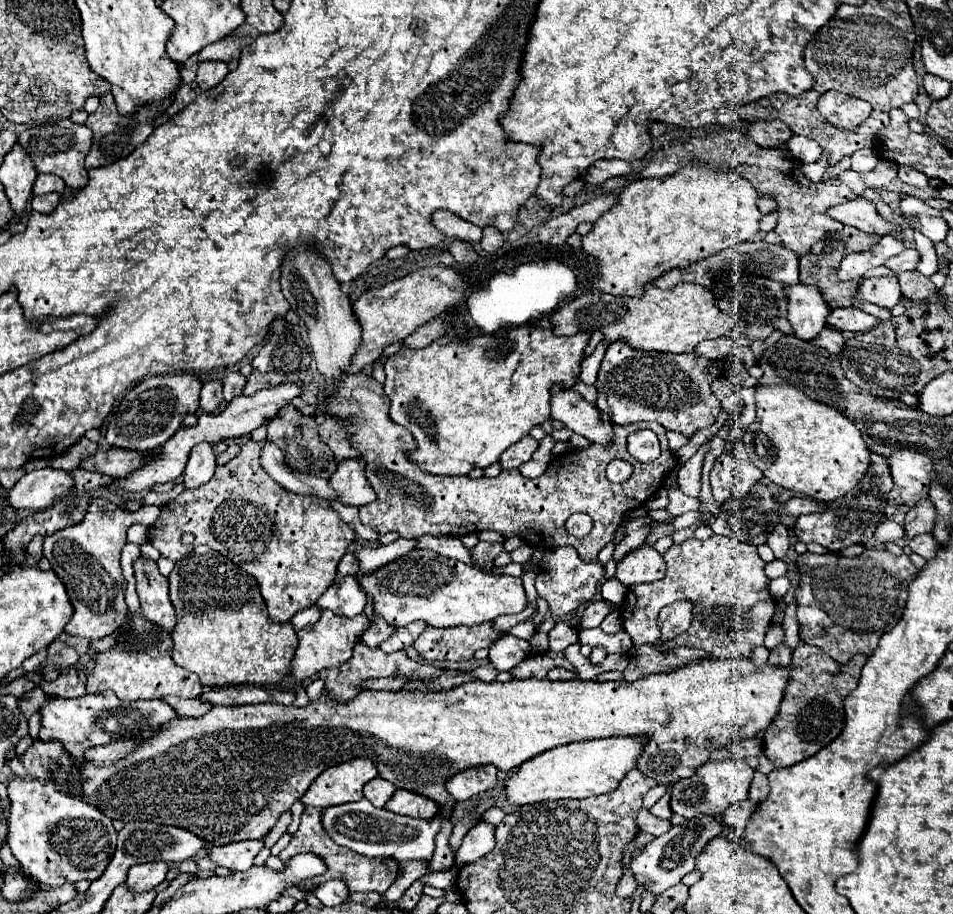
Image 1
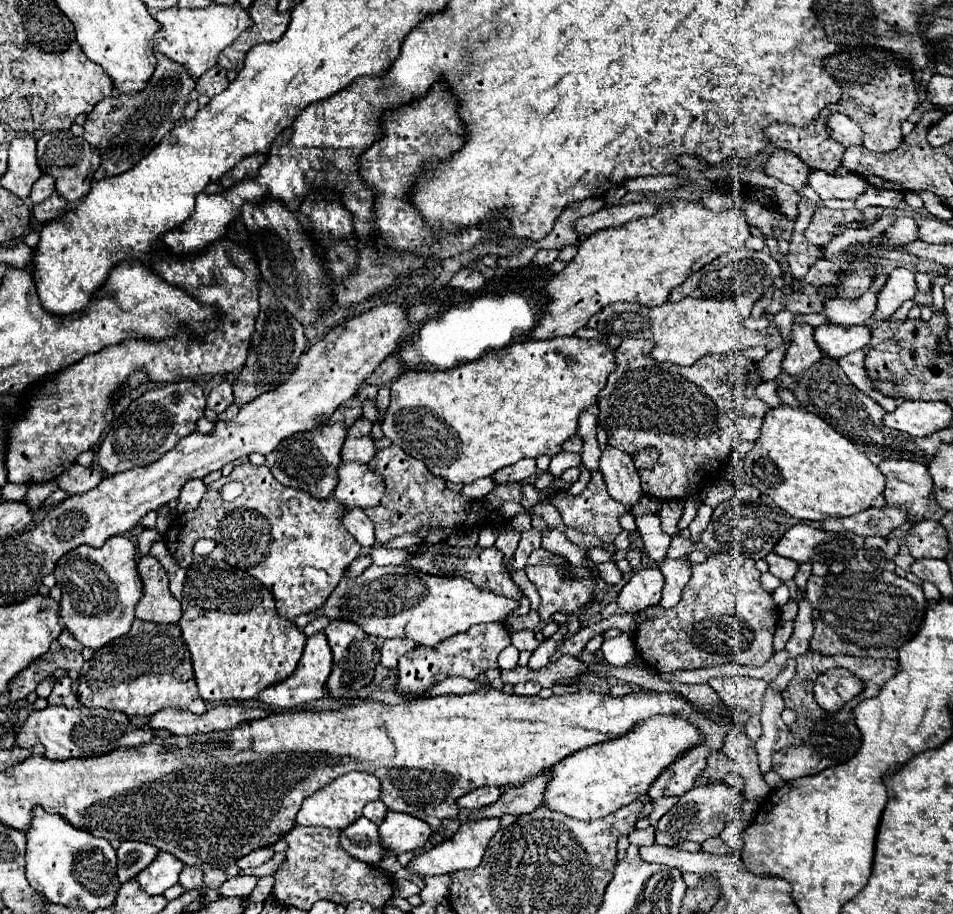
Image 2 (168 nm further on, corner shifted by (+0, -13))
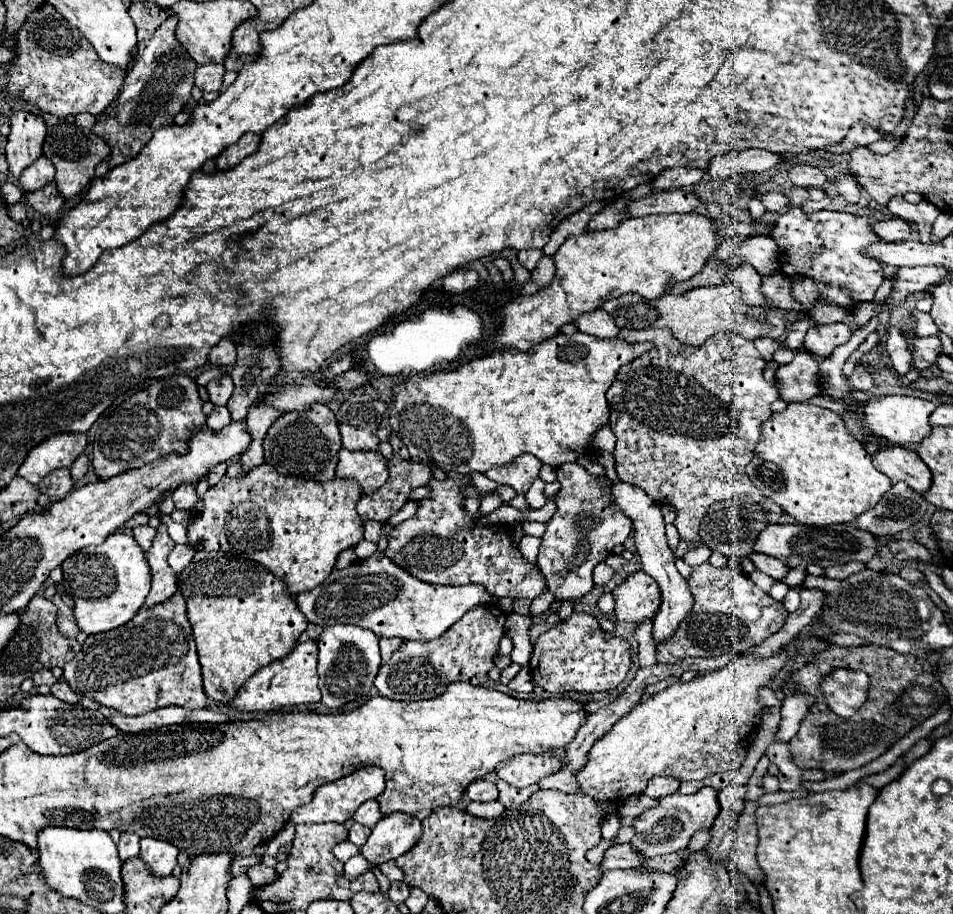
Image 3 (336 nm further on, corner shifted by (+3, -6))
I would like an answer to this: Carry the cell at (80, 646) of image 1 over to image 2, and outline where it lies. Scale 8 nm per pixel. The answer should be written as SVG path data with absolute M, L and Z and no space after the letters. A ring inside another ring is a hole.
M64 628L62 634L58 636L58 642L62 644L62 648L68 648L68 650L76 650L76 652L82 652L82 644L68 632L67 628Z

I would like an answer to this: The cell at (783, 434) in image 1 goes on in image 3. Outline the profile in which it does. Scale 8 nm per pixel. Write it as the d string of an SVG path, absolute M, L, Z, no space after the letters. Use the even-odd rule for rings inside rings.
M789 403L785 411L773 413L769 421L761 425L761 441L747 465L747 475L767 499L775 501L801 525L833 525L853 521L857 515L869 511L871 505L875 505L891 487L889 477L873 467L867 449L845 429L843 419L833 411L811 403Z

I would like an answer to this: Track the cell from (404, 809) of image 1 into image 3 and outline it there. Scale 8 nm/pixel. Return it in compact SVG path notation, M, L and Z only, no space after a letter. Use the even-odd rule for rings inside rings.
M385 815L371 829L367 843L361 847L361 855L375 865L385 863L389 859L397 859L421 839L421 833L423 825L413 815Z

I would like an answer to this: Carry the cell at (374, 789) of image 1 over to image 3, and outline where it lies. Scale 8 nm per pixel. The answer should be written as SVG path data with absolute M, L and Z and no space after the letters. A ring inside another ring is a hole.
M369 799L365 801L353 815L353 819L361 825L367 825L367 827L373 827L379 819L381 819L381 811L379 811L379 803L377 799Z

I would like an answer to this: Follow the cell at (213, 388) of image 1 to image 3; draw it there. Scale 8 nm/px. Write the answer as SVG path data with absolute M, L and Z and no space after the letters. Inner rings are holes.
M223 375L215 381L211 381L207 385L207 393L209 393L209 401L213 405L227 405L231 393L233 393L233 381L229 375Z

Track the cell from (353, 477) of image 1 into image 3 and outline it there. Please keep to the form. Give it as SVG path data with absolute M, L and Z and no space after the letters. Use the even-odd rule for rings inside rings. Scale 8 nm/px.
M341 449L335 477L357 481L361 485L363 493L369 495L375 489L385 485L389 471L387 471L383 455L377 453L377 451L347 451L347 449Z

